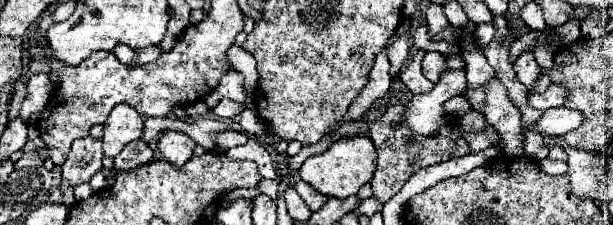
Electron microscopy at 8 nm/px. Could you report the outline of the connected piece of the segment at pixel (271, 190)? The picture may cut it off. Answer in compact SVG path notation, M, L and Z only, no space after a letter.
M261 178L259 184L257 184L257 188L259 188L263 194L271 196L273 200L277 200L277 186L279 186L279 180L277 180L277 178L275 178L275 180L265 180L265 178Z

